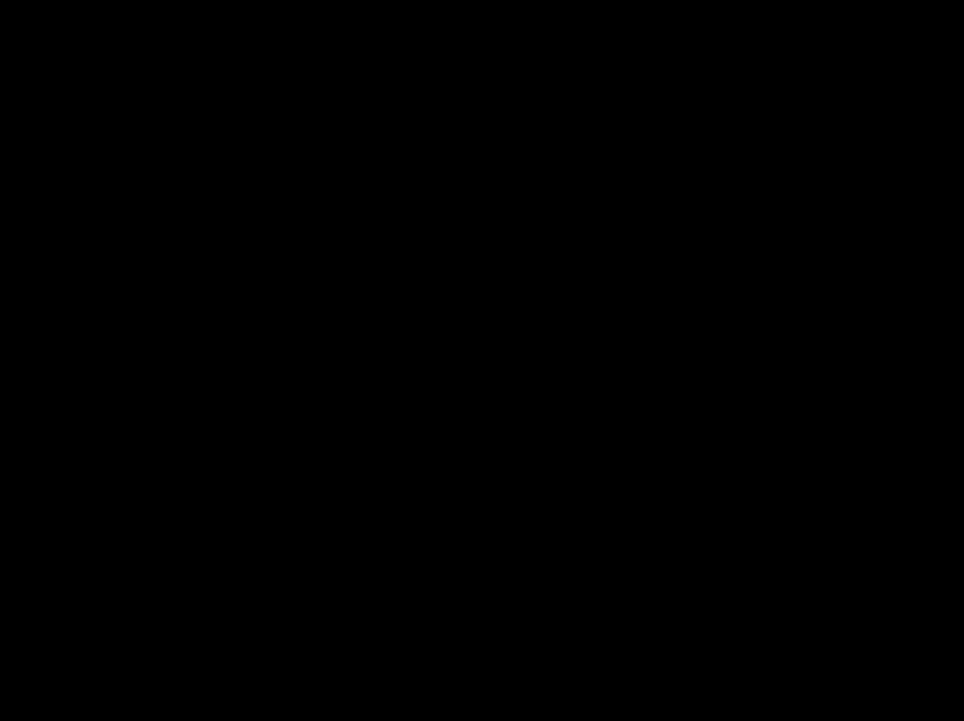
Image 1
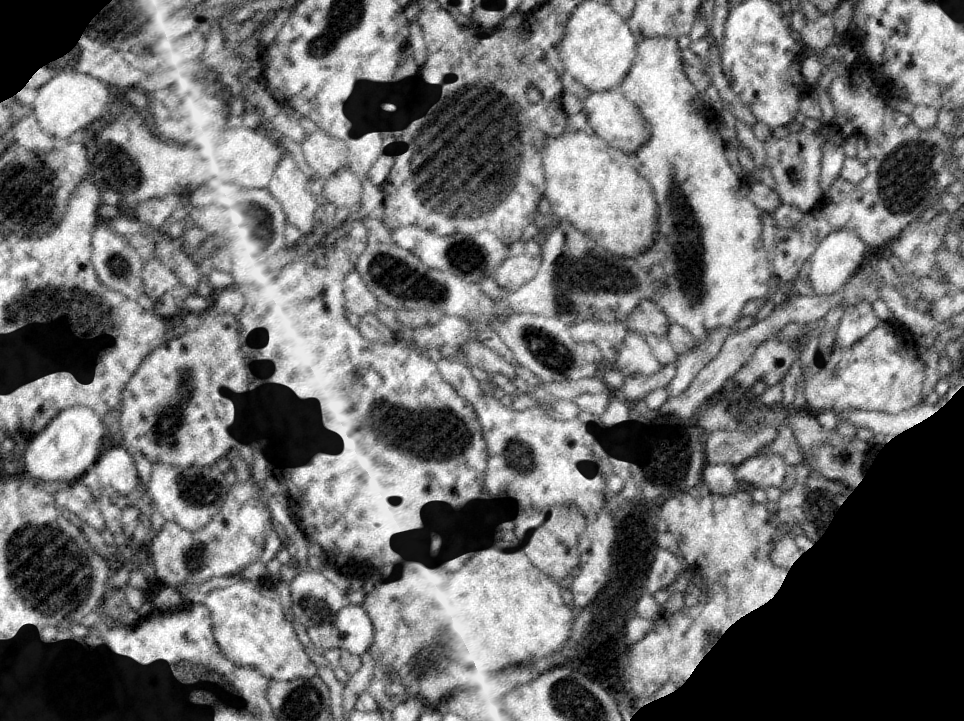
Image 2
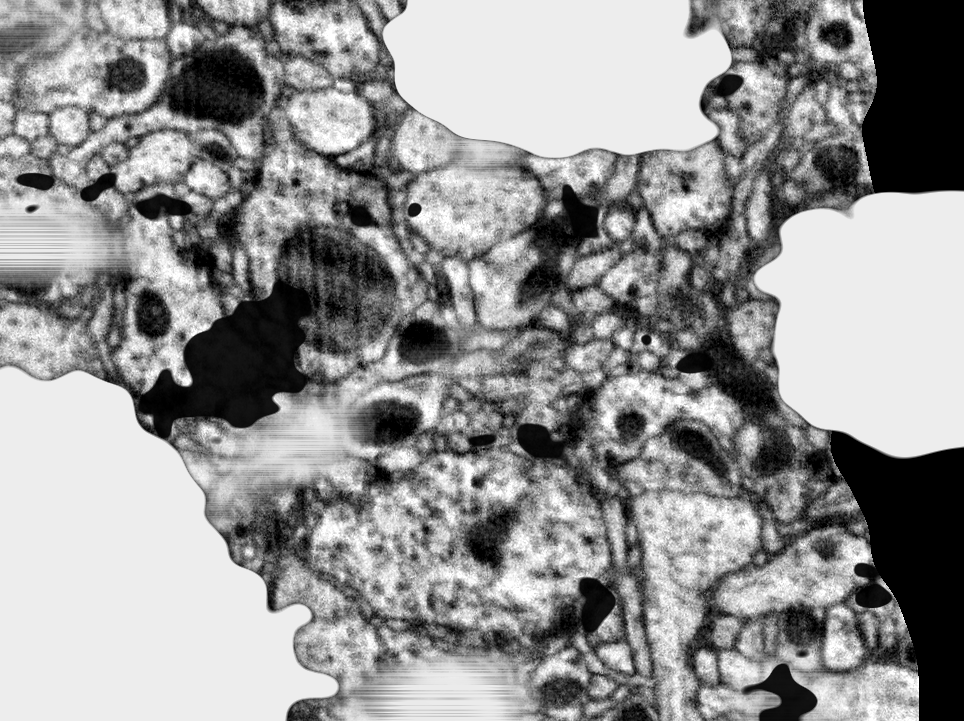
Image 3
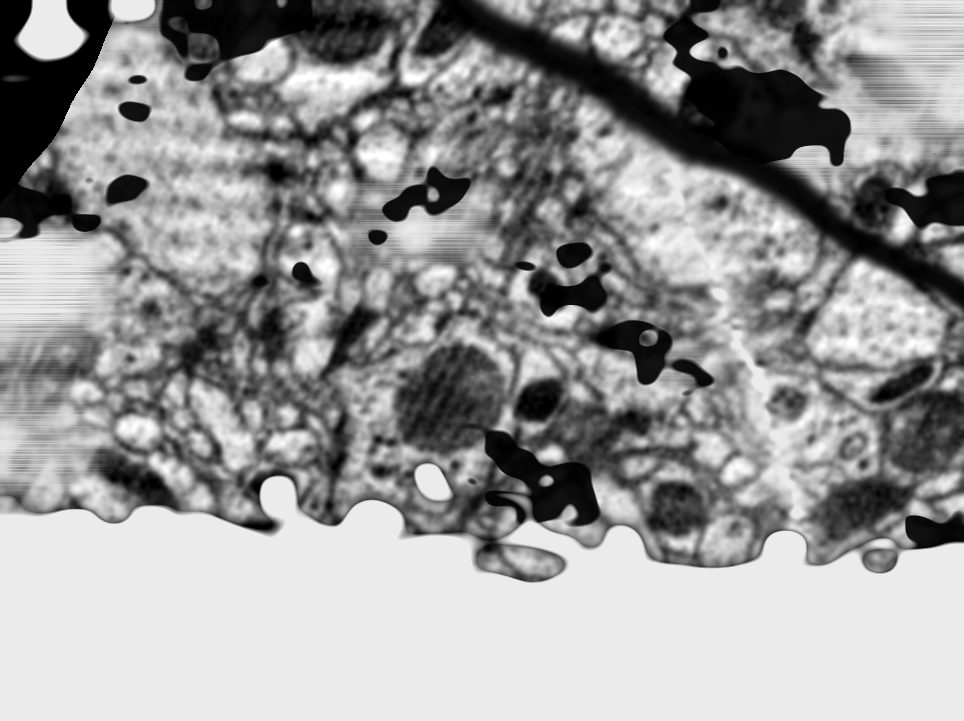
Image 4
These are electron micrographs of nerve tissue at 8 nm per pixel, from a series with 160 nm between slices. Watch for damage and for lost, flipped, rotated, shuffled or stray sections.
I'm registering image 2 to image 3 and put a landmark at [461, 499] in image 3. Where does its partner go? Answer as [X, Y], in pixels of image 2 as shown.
[382, 382]

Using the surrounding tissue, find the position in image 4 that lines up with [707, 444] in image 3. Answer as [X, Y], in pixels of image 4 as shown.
[871, 411]

